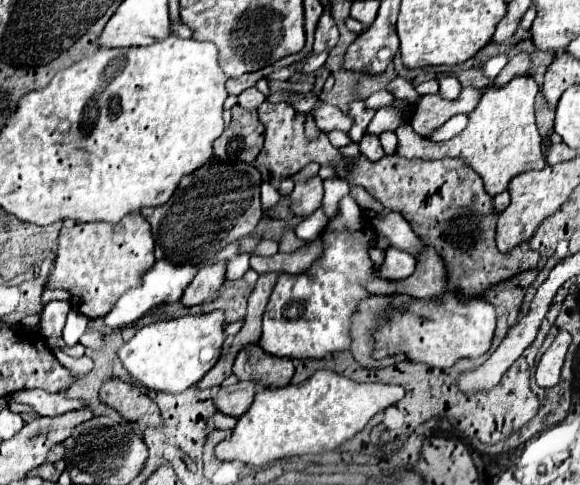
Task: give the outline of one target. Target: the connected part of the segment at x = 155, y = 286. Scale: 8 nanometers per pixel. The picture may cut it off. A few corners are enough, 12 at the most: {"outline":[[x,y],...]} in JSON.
{"outline":[[155,262],[103,318],[111,330],[175,304],[198,266]]}

